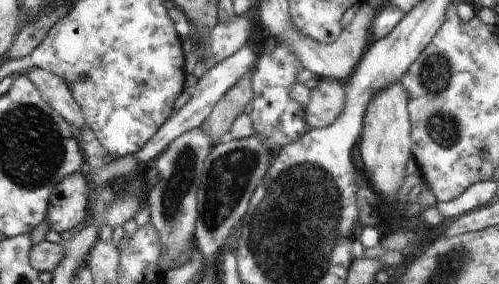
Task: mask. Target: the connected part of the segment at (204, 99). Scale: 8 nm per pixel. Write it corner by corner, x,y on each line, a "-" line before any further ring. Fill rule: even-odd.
243,45
233,56
222,60
221,63
213,65
198,81
194,81
188,89
188,97
186,101
182,101
180,107
173,110
172,115
162,124
157,131
135,156
141,162
147,162
162,152
175,140
180,134
190,131
191,129
201,127
204,120
209,116
212,106
229,90
233,83
238,81
238,78
247,71
253,68
257,55
249,46

